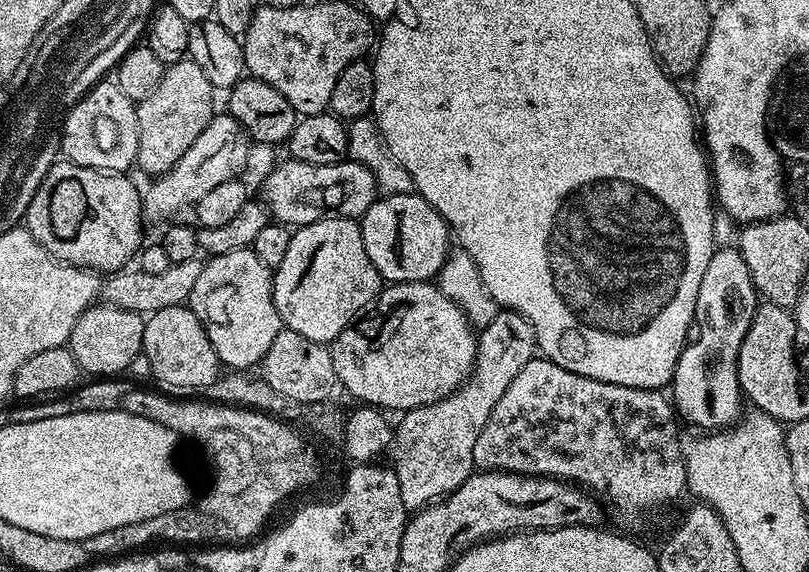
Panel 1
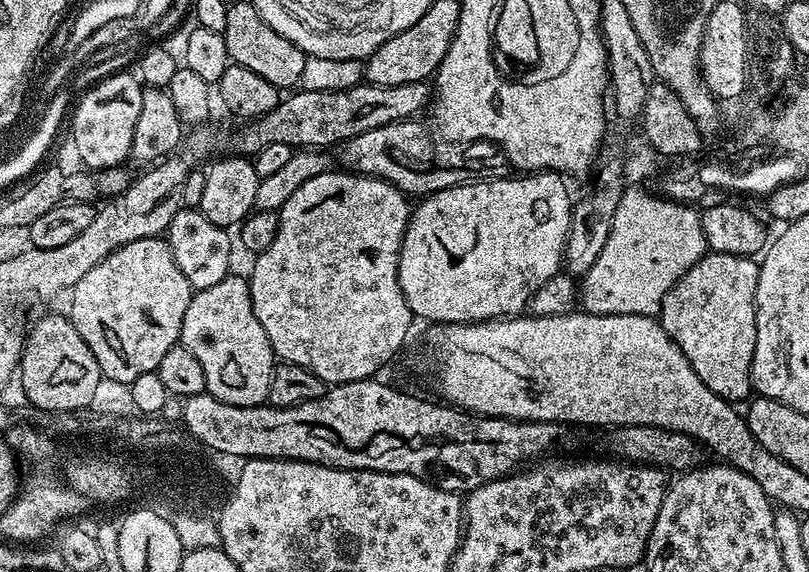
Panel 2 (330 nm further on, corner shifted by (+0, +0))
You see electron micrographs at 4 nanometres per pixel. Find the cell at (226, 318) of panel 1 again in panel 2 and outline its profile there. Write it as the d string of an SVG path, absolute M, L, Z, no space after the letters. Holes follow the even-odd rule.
M230 274L222 278L214 286L193 291L190 306L186 306L186 318L182 318L182 330L179 343L202 365L206 374L207 395L218 398L230 406L261 407L268 399L272 369L278 363L278 357L270 346L270 338L266 338L266 330L262 330L262 322L254 318L254 306L250 302L250 286L242 275Z

